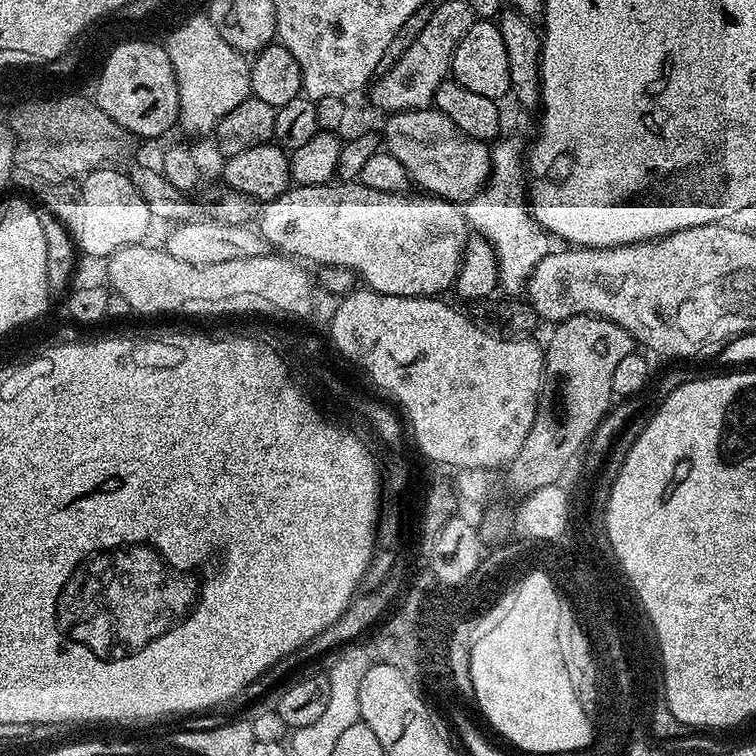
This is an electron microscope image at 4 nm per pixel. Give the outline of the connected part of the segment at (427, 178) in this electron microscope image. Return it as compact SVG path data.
M435 108L391 113L385 120L382 144L385 151L396 158L405 173L429 195L465 204L474 199L487 184L492 172L489 145L470 138Z

